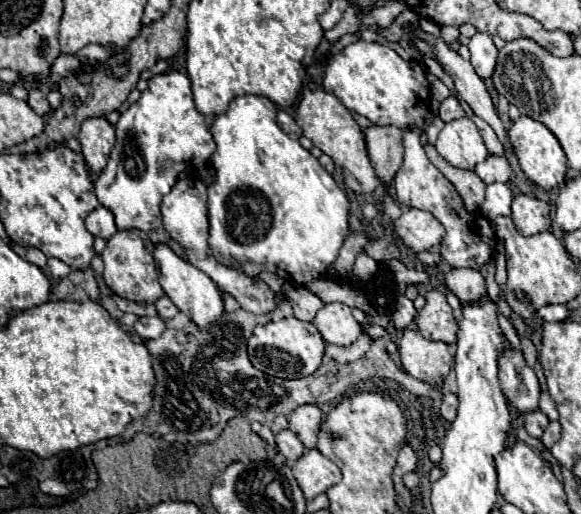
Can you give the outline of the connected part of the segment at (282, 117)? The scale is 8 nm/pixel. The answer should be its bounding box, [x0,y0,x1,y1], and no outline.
[277,110,303,138]

